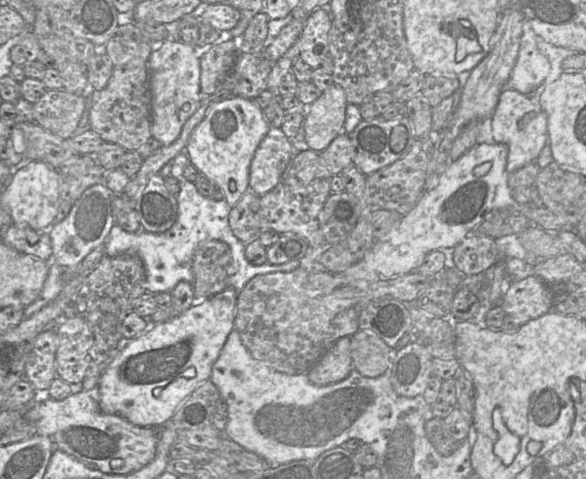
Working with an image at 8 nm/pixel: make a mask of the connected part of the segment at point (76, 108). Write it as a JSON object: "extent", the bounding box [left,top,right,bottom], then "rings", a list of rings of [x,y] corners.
{"extent":[33,89,87,139],"rings":[[[64,89],[46,90],[33,105],[34,122],[63,139],[70,139],[87,107],[84,95]]]}

